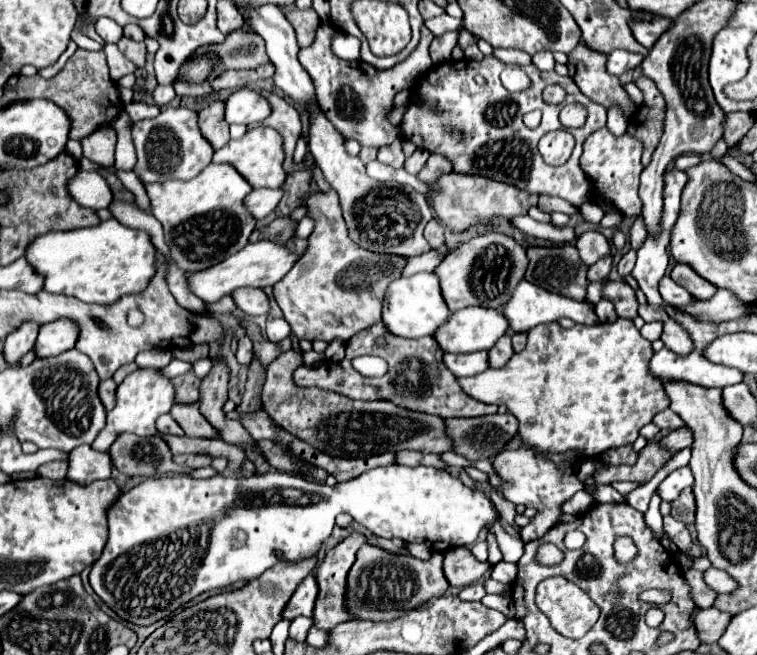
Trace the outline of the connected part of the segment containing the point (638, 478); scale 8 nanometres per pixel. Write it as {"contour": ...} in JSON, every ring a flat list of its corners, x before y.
{"contour":[[649,440,643,450,639,450,639,458,633,466,621,464,621,466,601,466,595,472,595,480,599,484,611,484,611,482,637,482,647,484,669,460,673,454,663,448,657,440]]}

